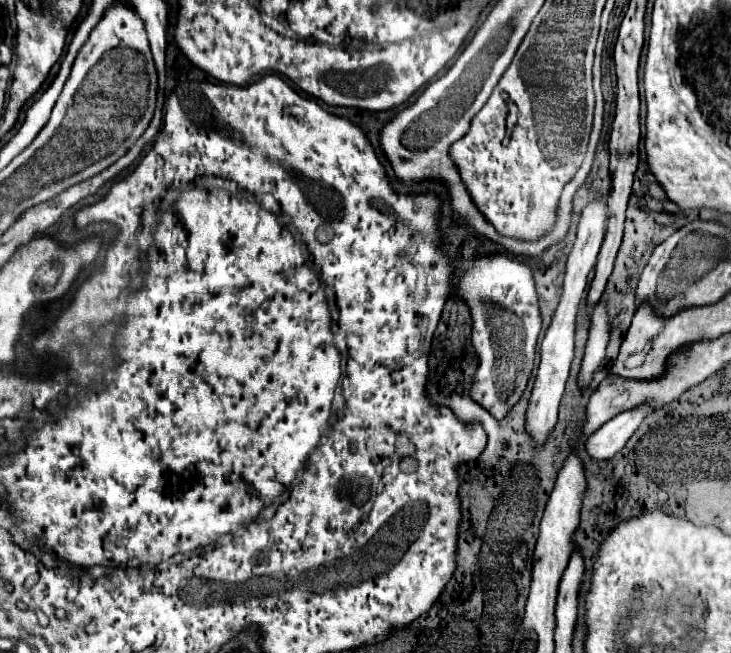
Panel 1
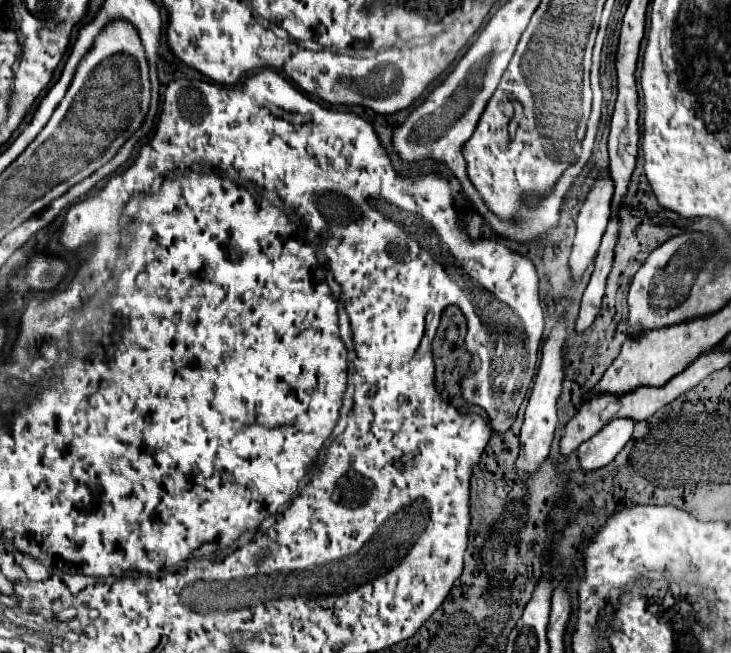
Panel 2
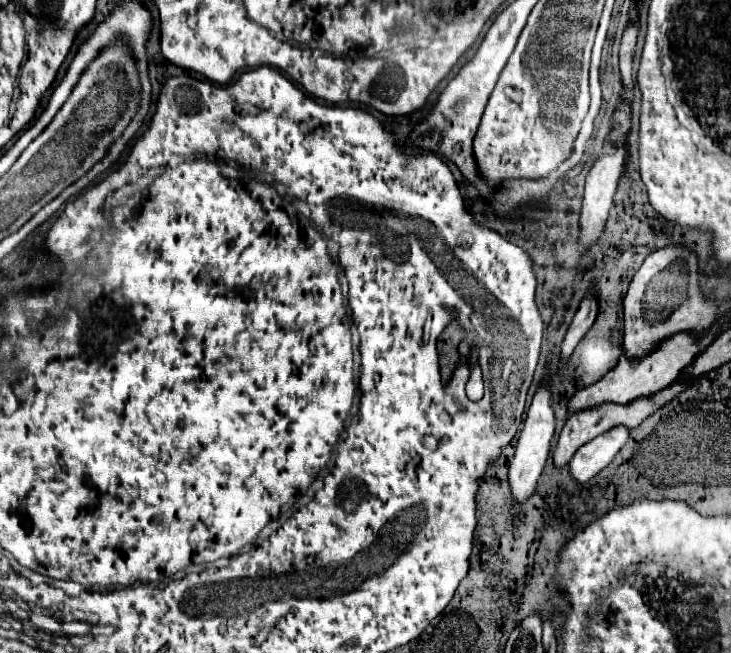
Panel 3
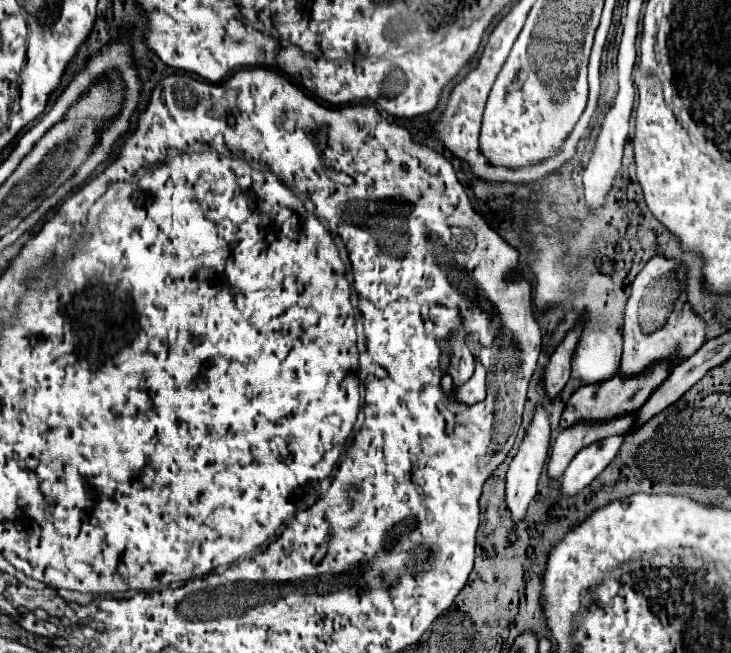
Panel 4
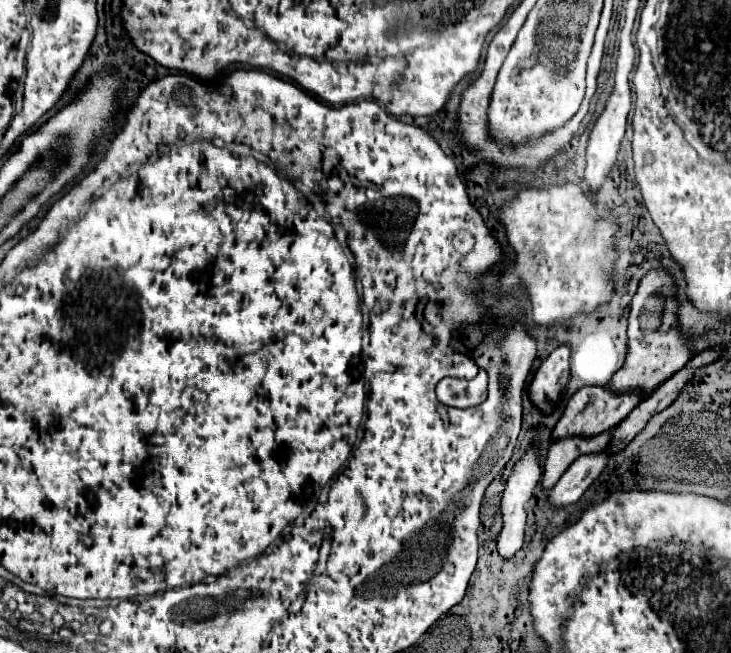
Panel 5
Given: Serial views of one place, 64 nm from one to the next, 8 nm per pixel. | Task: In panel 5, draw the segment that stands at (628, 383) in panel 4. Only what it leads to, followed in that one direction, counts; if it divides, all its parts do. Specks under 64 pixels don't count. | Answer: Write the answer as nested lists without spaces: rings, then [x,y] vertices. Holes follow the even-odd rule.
[[[586,386],[580,388],[566,404],[566,410],[558,424],[552,430],[552,440],[568,438],[568,436],[596,436],[596,432],[606,432],[608,428],[614,428],[624,420],[636,404],[640,404],[642,396],[640,392],[626,392],[626,394],[614,394],[604,386]]]

